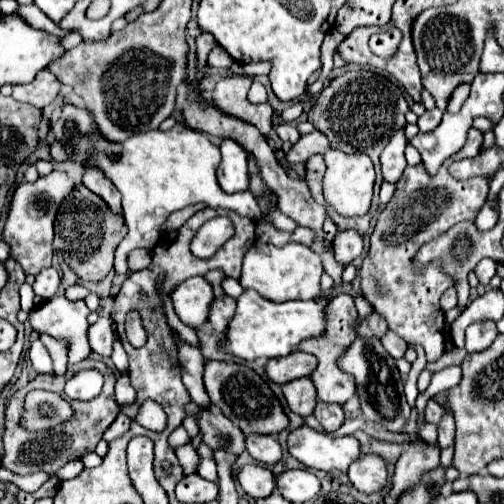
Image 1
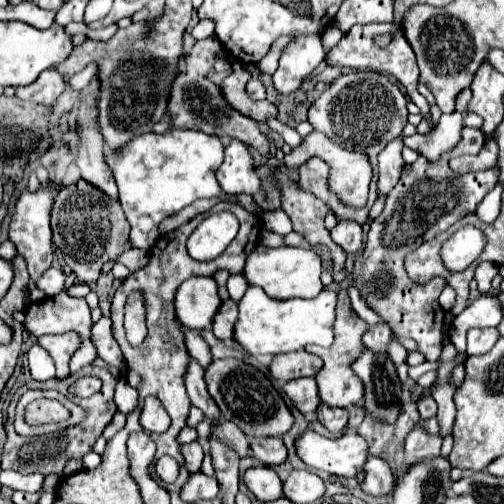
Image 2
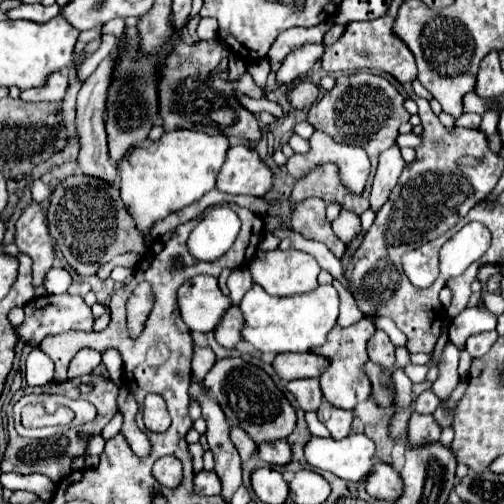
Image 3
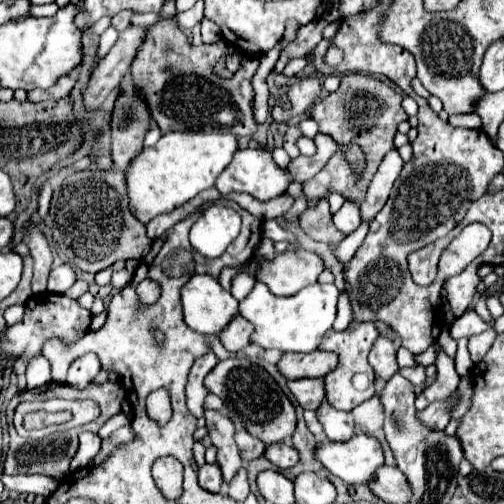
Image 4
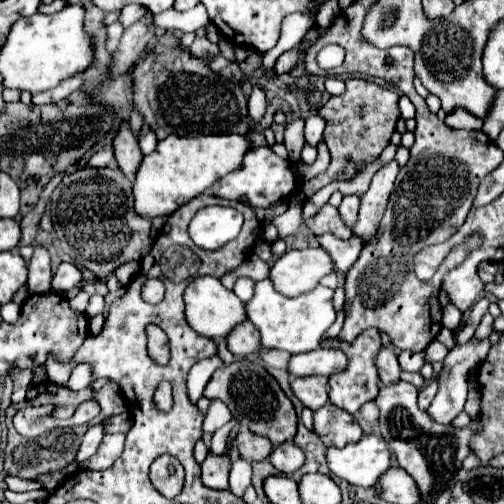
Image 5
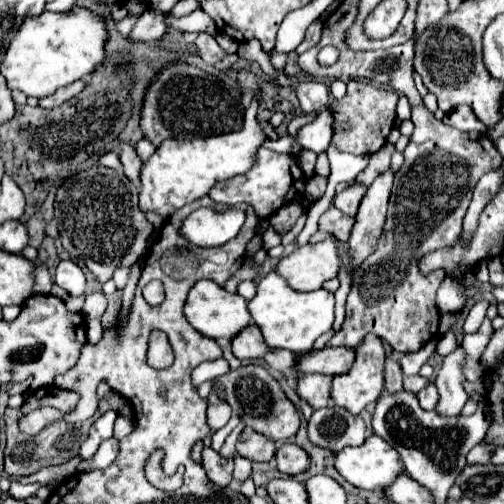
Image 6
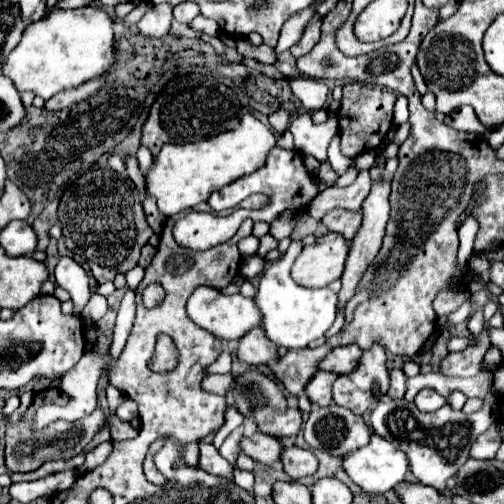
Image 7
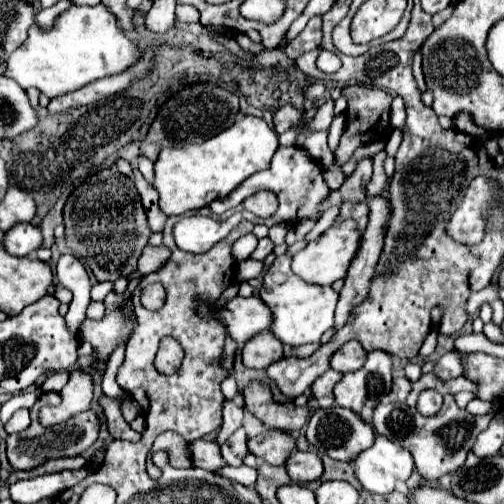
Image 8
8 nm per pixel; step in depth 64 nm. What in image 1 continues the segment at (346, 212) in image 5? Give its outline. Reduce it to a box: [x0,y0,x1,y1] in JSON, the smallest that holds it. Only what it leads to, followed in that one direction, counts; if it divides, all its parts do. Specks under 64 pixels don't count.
[334,230,362,266]

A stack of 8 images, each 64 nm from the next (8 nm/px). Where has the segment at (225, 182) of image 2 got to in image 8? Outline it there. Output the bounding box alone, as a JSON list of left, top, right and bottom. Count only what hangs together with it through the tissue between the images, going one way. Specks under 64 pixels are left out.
[210,146,330,226]

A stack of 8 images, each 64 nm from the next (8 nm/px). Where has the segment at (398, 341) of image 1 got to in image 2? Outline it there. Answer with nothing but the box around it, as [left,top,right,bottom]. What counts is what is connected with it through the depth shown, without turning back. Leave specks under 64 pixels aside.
[388,338,408,364]

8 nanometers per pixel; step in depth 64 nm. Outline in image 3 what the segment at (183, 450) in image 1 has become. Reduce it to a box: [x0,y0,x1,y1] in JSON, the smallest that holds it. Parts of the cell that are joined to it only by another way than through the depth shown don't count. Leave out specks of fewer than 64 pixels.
[188,444,204,474]

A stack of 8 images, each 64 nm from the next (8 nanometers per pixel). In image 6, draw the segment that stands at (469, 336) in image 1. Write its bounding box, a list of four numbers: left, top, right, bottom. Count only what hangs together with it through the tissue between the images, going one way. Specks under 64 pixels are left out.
[434,346,468,416]

